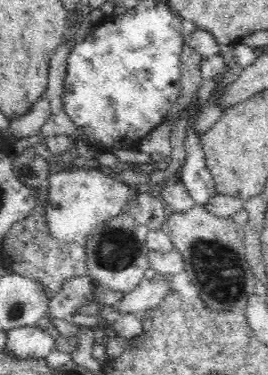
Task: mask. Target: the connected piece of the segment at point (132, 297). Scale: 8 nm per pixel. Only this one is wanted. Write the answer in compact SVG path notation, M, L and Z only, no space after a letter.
M160 275L151 280L143 278L135 289L124 294L123 299L115 304L114 308L119 313L133 313L140 316L156 308L171 289L171 284L165 279L160 279Z

